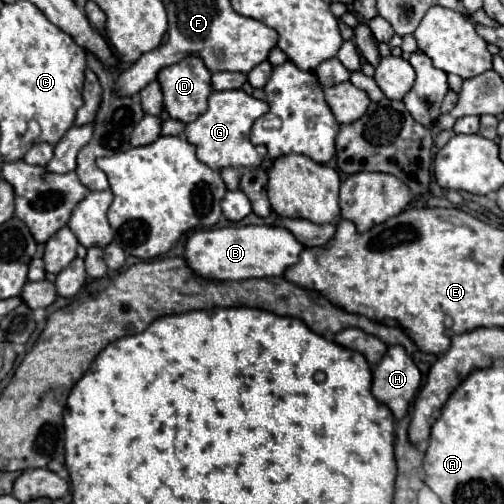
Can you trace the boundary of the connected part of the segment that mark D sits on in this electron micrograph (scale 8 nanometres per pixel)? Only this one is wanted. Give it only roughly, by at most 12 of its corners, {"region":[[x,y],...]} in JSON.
{"region":[[199,56],[161,68],[163,110],[189,124],[207,110],[211,72]]}

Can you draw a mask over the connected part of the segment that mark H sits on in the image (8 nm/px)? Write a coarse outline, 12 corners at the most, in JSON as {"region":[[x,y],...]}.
{"region":[[403,346],[373,370],[373,396],[401,420],[421,384]]}

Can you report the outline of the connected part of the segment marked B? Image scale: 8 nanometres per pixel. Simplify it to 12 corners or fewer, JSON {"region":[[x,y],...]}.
{"region":[[285,228],[195,230],[193,274],[209,280],[283,276],[303,246]]}

